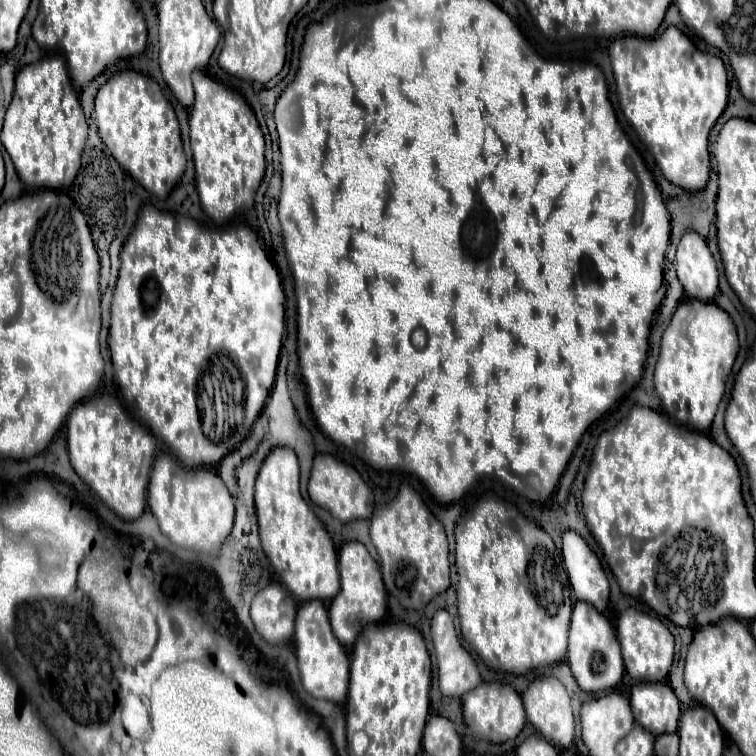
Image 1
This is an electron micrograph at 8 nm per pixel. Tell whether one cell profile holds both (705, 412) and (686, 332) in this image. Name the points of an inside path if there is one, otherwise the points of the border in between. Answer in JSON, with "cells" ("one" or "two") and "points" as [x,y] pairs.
{"cells":"one","points":[[708,409],[706,387],[701,349]]}

